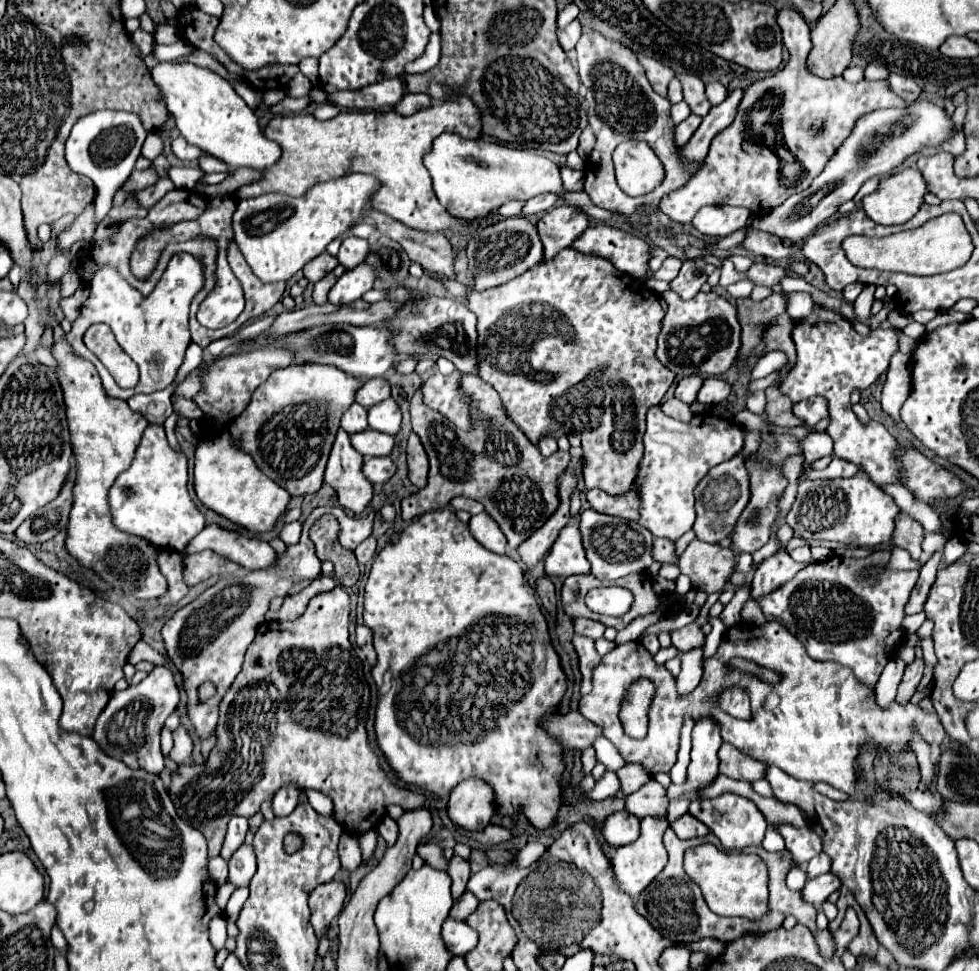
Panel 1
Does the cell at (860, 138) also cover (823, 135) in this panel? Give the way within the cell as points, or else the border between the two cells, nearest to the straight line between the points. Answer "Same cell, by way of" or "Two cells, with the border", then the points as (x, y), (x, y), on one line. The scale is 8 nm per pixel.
Two cells, with the border (819, 175), (828, 165), (830, 158), (837, 153), (837, 149), (843, 145), (846, 138), (853, 132), (858, 118), (863, 118), (874, 110), (887, 109)

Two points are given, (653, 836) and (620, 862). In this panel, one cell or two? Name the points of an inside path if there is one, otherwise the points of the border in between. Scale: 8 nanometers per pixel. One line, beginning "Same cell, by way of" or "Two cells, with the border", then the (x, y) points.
Same cell, by way of (640, 852)

